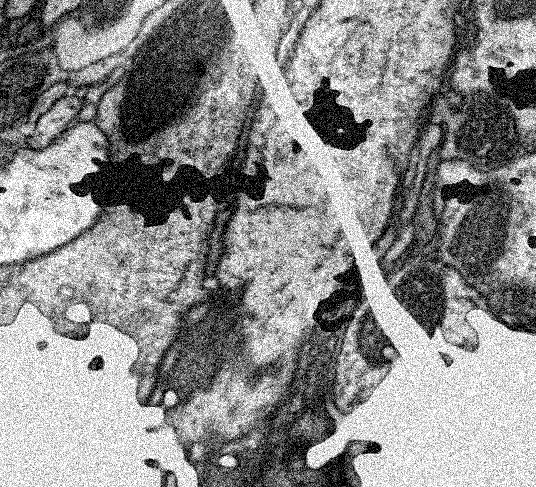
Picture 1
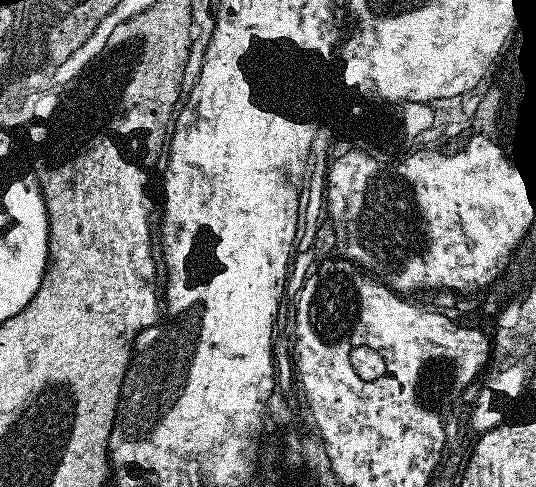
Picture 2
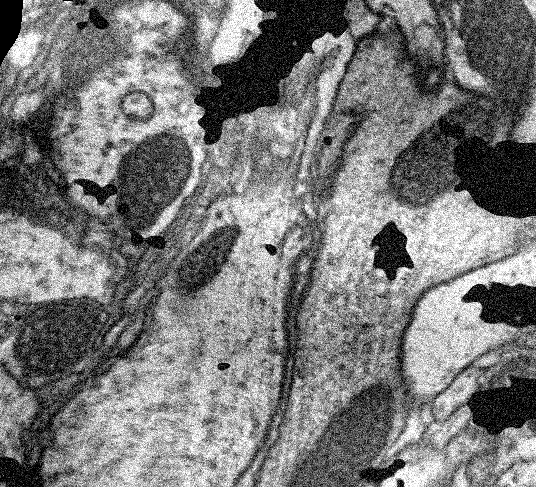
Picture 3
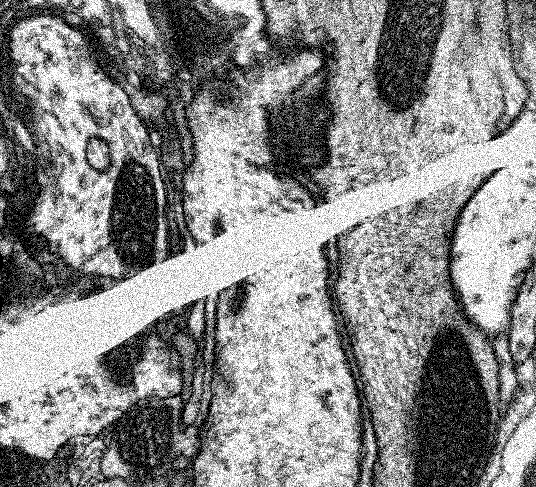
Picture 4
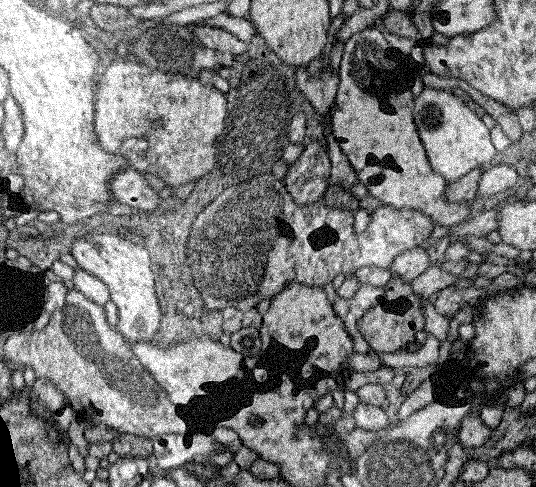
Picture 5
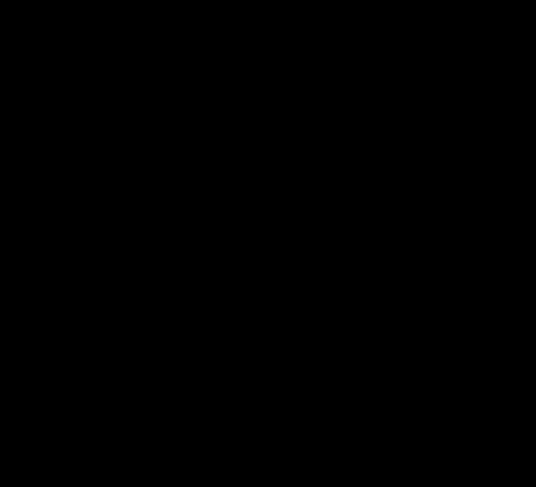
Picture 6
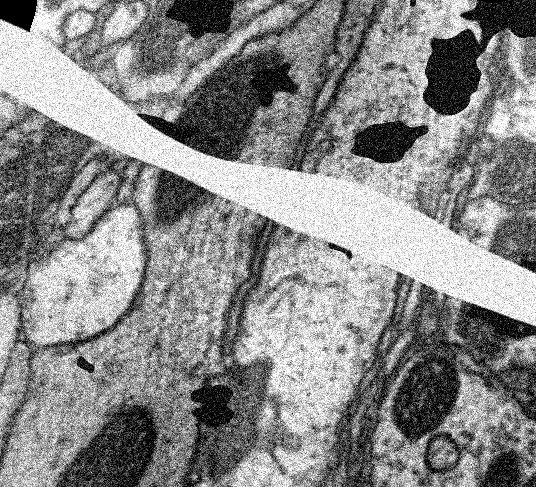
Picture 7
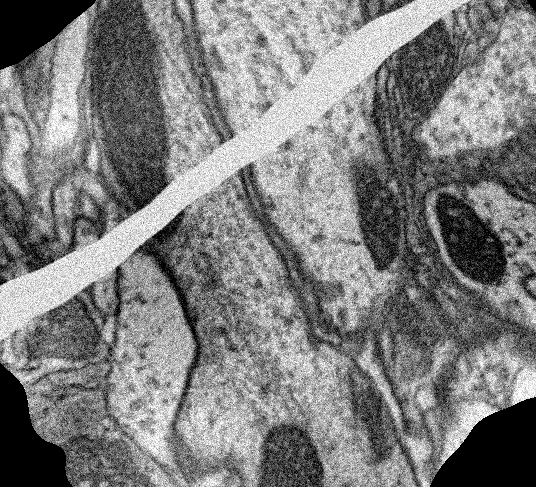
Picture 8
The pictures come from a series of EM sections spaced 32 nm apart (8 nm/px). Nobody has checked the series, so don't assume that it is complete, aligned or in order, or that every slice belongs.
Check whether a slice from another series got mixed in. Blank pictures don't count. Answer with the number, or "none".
5

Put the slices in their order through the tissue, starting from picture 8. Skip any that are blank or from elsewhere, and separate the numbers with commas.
8, 3, 4, 1, 7, 2

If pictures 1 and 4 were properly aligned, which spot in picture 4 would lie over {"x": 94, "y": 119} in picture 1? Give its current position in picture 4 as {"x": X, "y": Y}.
{"x": 492, "y": 336}

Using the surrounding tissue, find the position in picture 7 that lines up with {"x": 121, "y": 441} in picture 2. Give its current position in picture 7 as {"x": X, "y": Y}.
{"x": 197, "y": 478}

